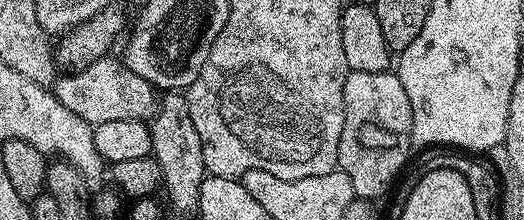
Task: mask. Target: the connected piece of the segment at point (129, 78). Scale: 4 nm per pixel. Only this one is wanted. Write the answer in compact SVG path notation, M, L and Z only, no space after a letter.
M103 58L87 64L73 74L62 74L55 79L52 91L56 99L64 102L72 114L87 120L91 126L100 122L116 122L132 119L149 121L160 103L159 93L153 84L132 74L111 58Z

